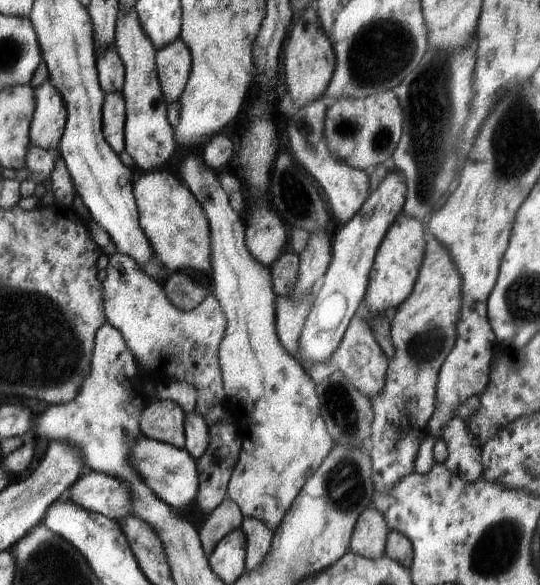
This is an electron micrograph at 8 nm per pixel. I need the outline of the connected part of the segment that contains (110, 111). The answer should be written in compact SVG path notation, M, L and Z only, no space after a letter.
M122 92L105 93L104 137L109 146L119 155L124 151L124 97Z

